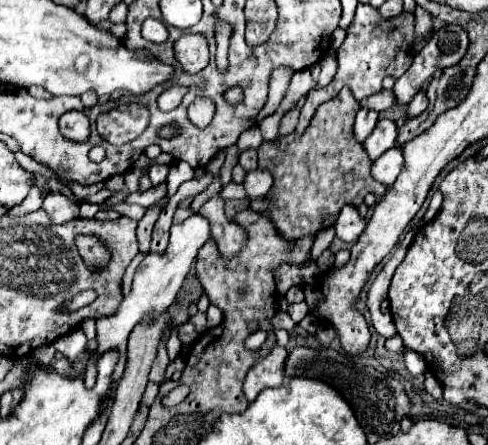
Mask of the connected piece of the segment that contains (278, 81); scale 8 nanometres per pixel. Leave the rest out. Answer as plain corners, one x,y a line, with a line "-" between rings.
286,67
276,68
272,72
269,81
268,101
266,101
264,109
258,113
256,125
260,125
260,121
262,121
264,117
268,117
268,115
272,115
272,113
276,111
276,107
280,105
280,101
282,101
286,89
288,89
288,85
290,85
292,75
294,75
292,69
286,69

